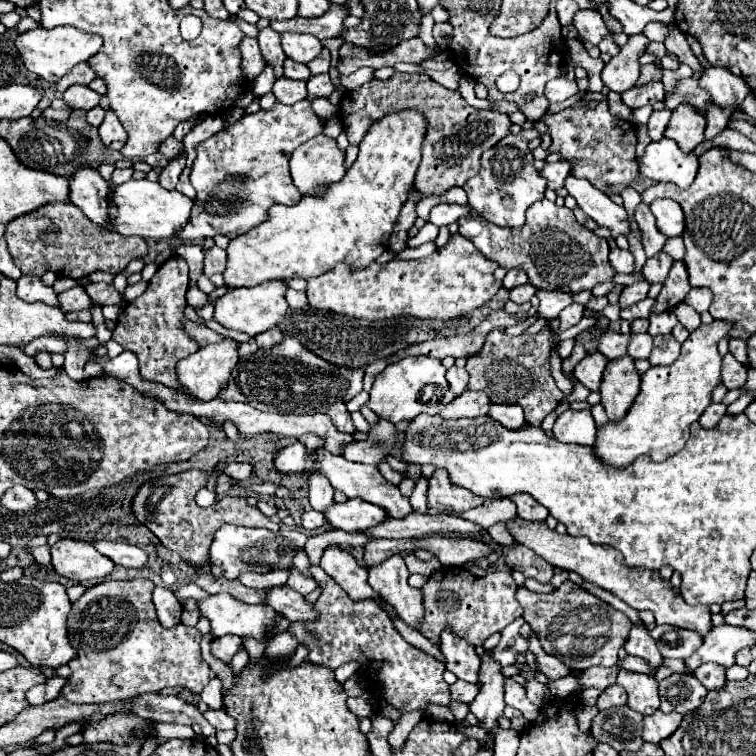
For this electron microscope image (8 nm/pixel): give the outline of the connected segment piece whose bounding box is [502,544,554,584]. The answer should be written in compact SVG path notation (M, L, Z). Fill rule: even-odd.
M516 544L512 548L502 548L502 552L506 556L506 564L512 566L512 570L520 570L526 578L534 578L542 584L552 580L552 566L542 556L534 554L530 548Z

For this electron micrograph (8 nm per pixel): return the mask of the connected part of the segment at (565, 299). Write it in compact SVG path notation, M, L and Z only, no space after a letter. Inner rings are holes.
M538 290L536 296L540 300L538 316L544 316L546 320L556 318L566 306L572 304L572 298L562 290Z

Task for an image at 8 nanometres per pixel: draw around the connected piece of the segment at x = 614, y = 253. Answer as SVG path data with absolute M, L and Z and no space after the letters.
M612 248L610 250L610 264L616 272L622 272L622 274L632 274L634 272L634 256L628 250Z

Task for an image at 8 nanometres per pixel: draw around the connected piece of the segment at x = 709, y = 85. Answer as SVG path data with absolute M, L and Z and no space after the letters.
M708 66L700 78L700 86L712 94L714 104L720 108L728 108L734 104L740 106L750 94L750 88L742 78L720 66Z

